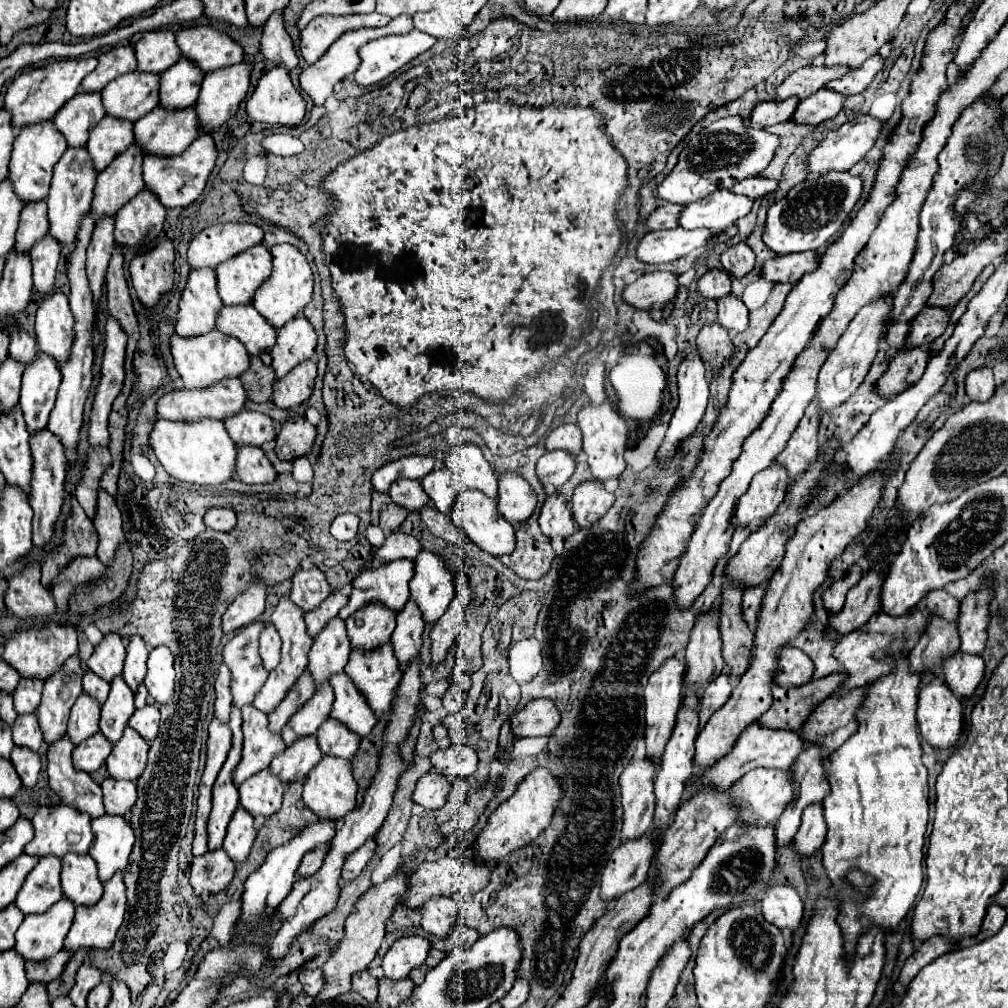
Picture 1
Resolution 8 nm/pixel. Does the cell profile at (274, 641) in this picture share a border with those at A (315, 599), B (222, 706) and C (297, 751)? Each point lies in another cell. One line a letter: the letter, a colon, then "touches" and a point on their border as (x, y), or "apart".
A: apart
B: apart
C: apart

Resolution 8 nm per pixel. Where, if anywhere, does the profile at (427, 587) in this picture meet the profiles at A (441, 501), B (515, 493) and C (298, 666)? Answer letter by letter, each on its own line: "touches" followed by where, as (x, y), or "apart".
A: apart
B: apart
C: apart

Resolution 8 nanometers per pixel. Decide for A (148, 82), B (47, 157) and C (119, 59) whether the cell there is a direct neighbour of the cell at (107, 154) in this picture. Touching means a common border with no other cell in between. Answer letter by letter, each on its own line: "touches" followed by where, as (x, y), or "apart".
A: touches (119, 119)
B: apart
C: apart

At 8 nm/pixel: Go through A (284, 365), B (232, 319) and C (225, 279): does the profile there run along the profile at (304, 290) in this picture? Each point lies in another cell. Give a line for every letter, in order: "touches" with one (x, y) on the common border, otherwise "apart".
A: touches (289, 321)
B: touches (263, 317)
C: touches (268, 278)

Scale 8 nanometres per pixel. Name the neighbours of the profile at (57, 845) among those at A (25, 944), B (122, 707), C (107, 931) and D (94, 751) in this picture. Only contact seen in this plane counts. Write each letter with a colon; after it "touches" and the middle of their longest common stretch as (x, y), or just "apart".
A: apart
B: apart
C: apart
D: apart

